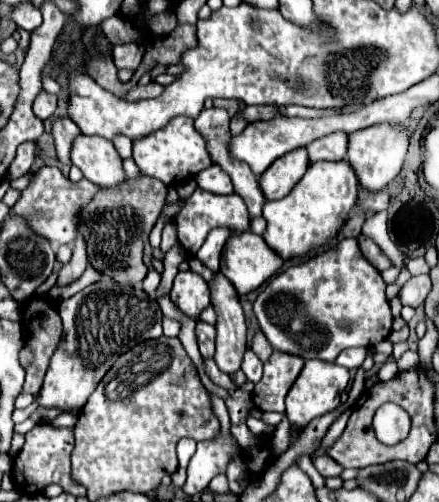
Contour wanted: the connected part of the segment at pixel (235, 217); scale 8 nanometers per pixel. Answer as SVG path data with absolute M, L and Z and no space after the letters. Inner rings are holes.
M197 188L187 200L185 204L179 208L177 216L173 218L173 222L177 224L177 236L179 236L179 244L185 248L185 252L189 256L195 256L197 250L201 248L201 244L205 242L207 234L211 228L217 226L225 226L231 228L235 232L243 232L249 228L249 212L245 202L241 200L241 196L237 194L229 194L229 196L219 196L219 194L211 194L207 190Z

